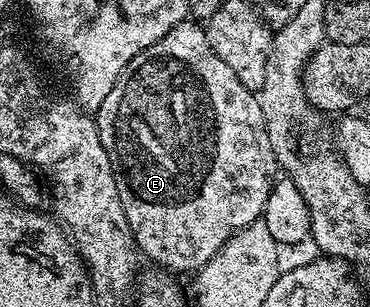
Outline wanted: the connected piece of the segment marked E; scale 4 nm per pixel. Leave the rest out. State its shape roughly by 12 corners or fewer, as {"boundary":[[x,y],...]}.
{"boundary":[[186,18],[95,114],[140,255],[262,219],[257,96]]}

